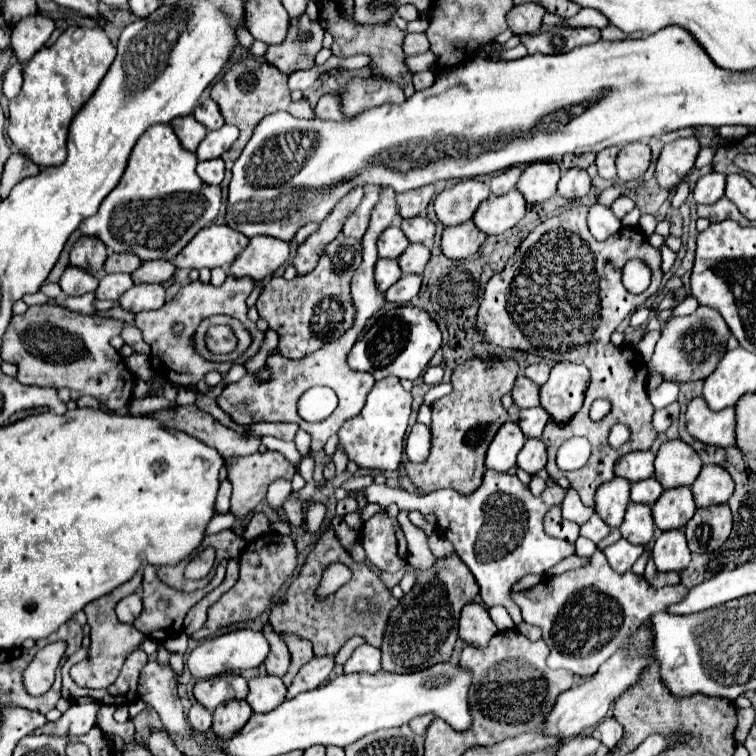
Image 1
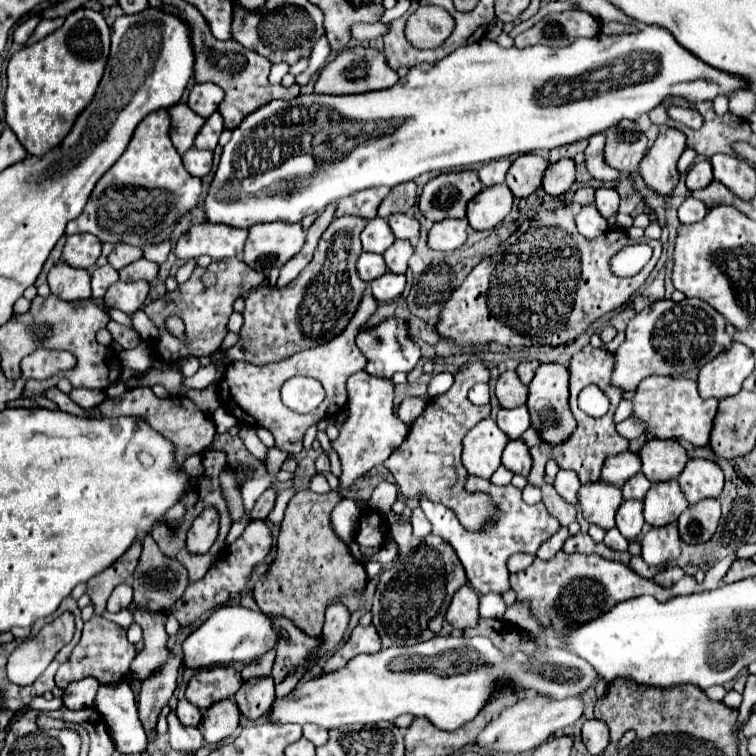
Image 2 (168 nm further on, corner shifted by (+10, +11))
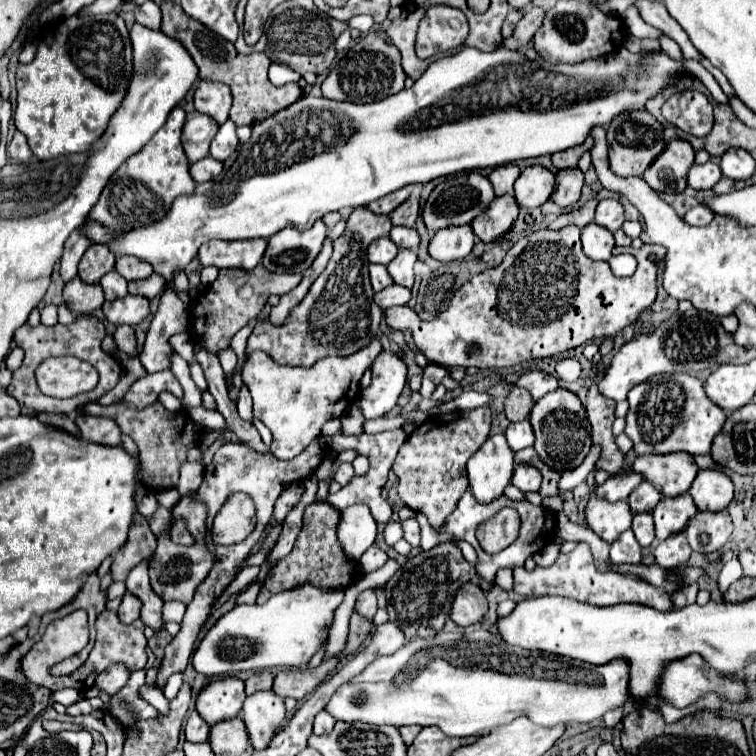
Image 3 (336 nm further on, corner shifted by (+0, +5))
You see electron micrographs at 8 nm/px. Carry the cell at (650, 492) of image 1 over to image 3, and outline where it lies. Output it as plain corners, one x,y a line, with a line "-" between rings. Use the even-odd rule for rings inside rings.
643,481
627,499
629,507
637,513
647,513
647,511
653,511
655,505
659,503
661,499
661,493
649,483
649,481

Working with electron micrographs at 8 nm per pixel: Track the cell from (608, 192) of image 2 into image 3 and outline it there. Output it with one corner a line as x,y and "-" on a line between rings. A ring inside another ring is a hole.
603,199
597,205
595,223
601,227
607,227
609,231
621,229
625,217
623,217
623,205
617,199

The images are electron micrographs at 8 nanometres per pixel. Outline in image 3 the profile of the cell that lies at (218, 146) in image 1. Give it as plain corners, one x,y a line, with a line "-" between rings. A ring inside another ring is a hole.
227,119
227,121
219,127
215,139
211,141
209,153
211,153
213,159
225,161
225,159
237,149
237,145
239,145
239,139
237,139
237,135
235,135
235,125
231,123
231,119

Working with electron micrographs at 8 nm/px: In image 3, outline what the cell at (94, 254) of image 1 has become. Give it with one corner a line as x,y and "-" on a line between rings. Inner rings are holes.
91,245
79,261
79,277
85,283
97,283
103,273
115,267
115,253
107,245

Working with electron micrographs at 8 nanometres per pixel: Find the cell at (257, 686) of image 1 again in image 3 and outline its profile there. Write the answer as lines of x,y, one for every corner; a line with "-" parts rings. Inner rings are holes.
257,691
245,699
241,717
245,721
251,745
255,749
263,749
285,719
283,697
275,691

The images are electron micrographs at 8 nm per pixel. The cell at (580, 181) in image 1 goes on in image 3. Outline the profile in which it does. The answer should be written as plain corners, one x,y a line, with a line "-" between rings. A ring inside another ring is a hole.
579,167
563,169
555,175
555,189
551,193
551,199
561,207
573,207
583,189
583,171

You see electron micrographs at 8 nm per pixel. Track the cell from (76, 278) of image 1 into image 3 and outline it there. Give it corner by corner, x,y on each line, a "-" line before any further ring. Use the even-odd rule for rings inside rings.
75,277
65,283
63,301
75,315
91,315
103,305
105,297
99,283
85,283
79,277

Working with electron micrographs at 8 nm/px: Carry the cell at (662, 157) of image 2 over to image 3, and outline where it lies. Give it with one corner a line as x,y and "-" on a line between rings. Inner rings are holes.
673,139
667,143
665,151
647,167
643,179
657,193
683,193
687,187
687,173
693,165
695,149
689,141

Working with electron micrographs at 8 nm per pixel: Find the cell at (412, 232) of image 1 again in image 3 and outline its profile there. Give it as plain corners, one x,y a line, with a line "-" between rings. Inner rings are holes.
393,227
389,237
399,249
417,249
419,247
419,233
413,227

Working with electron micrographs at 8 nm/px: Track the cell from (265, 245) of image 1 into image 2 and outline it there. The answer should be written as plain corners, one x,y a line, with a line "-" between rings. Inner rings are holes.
259,223
249,229
243,251
243,261
255,271
269,273
273,267
283,267
305,245
301,223

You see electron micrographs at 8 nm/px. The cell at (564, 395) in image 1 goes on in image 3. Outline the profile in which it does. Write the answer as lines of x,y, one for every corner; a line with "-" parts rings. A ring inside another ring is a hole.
559,387
557,391
543,395
539,401
535,401
529,421
535,433
535,451
549,467
555,471
567,471
583,463
591,449
591,423
587,421
583,403
575,393

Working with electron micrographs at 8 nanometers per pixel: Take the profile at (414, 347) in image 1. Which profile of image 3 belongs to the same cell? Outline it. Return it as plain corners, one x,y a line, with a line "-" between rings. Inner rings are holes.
387,349
371,365
371,385
359,393
357,405
365,419
377,419
389,413
407,383
407,365
399,353

